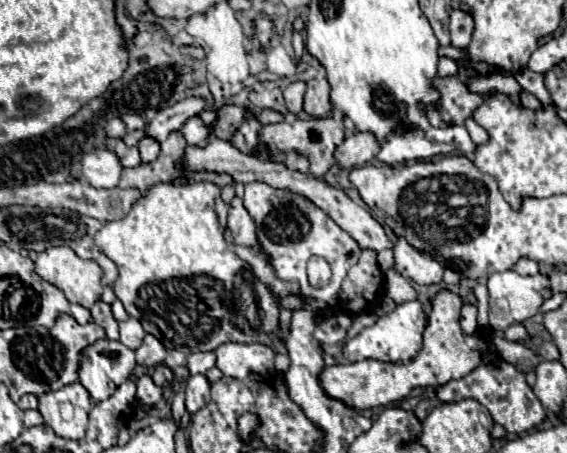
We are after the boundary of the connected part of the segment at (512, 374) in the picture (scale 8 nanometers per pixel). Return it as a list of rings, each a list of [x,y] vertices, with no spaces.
[[[506,362],[480,364],[468,376],[460,378],[460,380],[450,380],[448,384],[444,384],[436,390],[436,402],[456,402],[456,394],[468,394],[468,398],[474,398],[482,406],[486,406],[488,412],[492,414],[494,422],[500,424],[506,432],[514,432],[514,434],[526,432],[526,430],[538,426],[546,418],[546,408],[540,404],[540,400],[536,398],[532,388],[526,384],[524,374]]]

